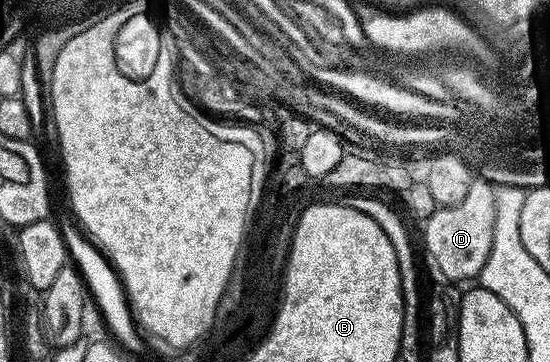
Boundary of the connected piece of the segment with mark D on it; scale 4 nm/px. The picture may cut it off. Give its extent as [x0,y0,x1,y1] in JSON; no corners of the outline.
[422,177,497,284]

